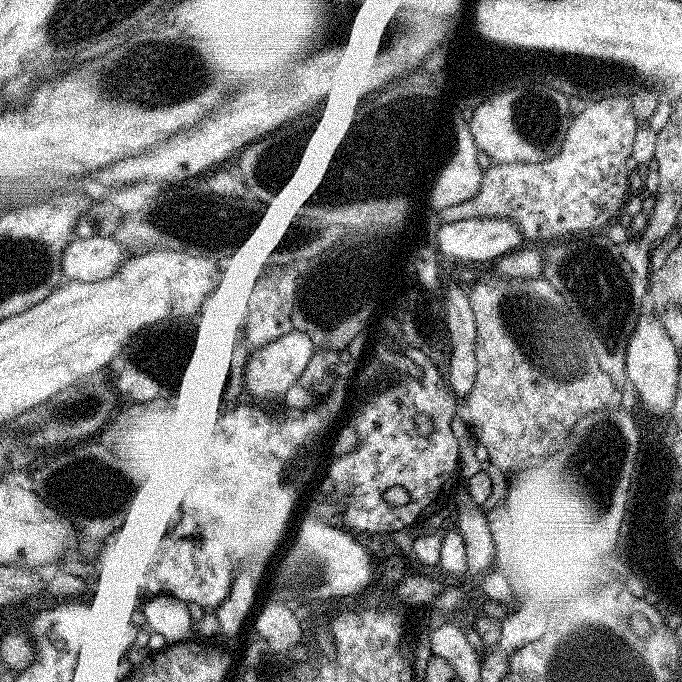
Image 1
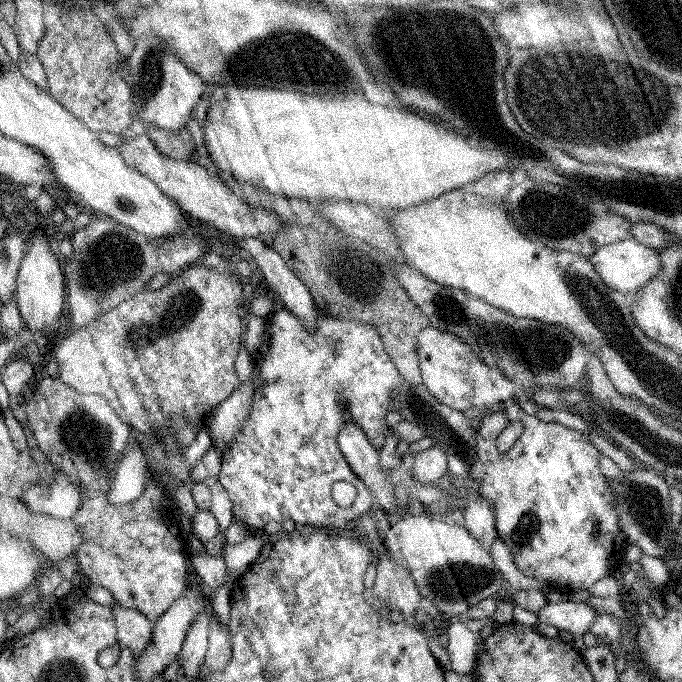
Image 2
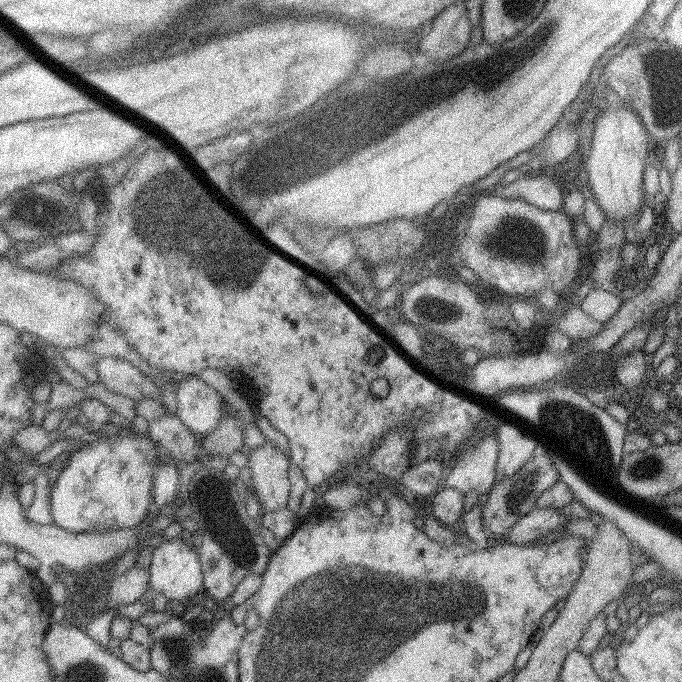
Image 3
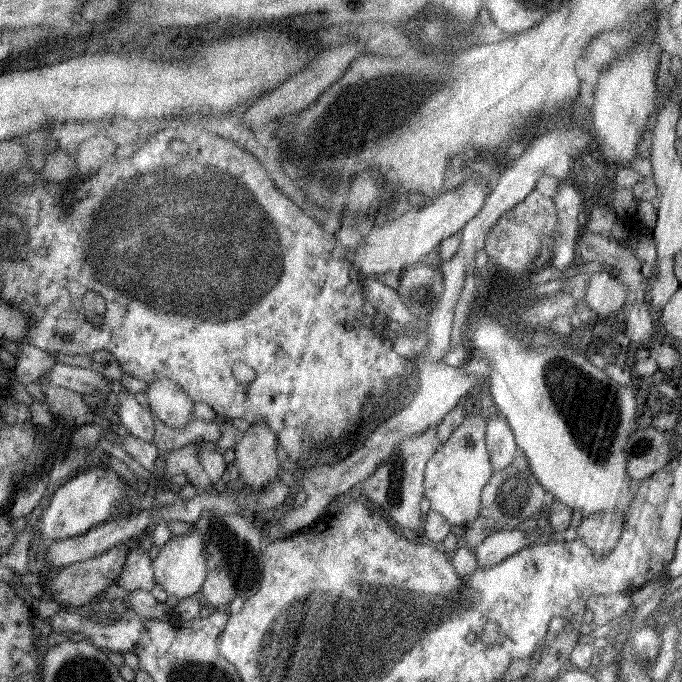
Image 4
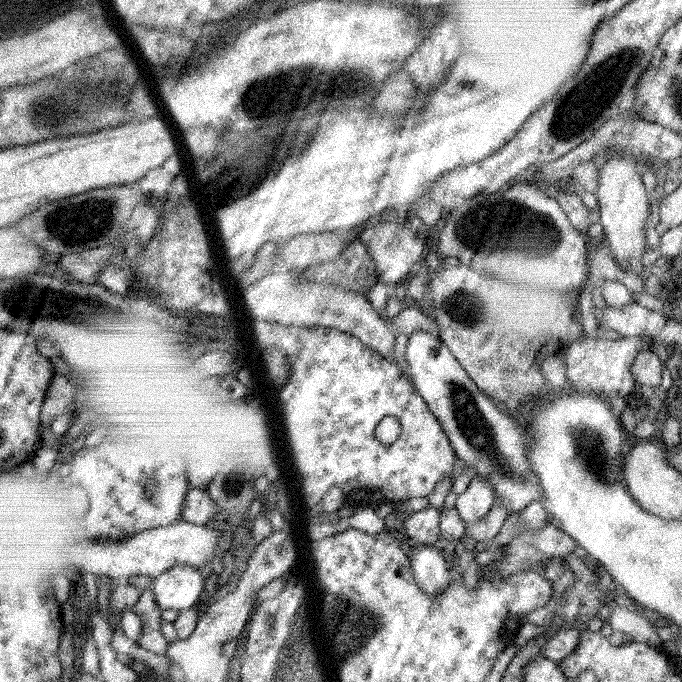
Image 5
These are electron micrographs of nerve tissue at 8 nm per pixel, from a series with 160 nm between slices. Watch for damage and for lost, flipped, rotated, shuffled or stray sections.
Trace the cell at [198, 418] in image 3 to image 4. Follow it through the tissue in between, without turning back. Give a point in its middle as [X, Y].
[168, 400]

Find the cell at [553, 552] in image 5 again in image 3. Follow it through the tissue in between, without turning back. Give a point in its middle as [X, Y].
[535, 525]

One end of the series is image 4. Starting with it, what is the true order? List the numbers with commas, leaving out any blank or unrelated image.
4, 3, 5, 2, 1

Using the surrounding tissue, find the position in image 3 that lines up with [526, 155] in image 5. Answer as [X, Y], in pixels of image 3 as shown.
[527, 161]

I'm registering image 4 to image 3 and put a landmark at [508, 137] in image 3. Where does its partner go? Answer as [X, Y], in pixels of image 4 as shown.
[514, 129]

